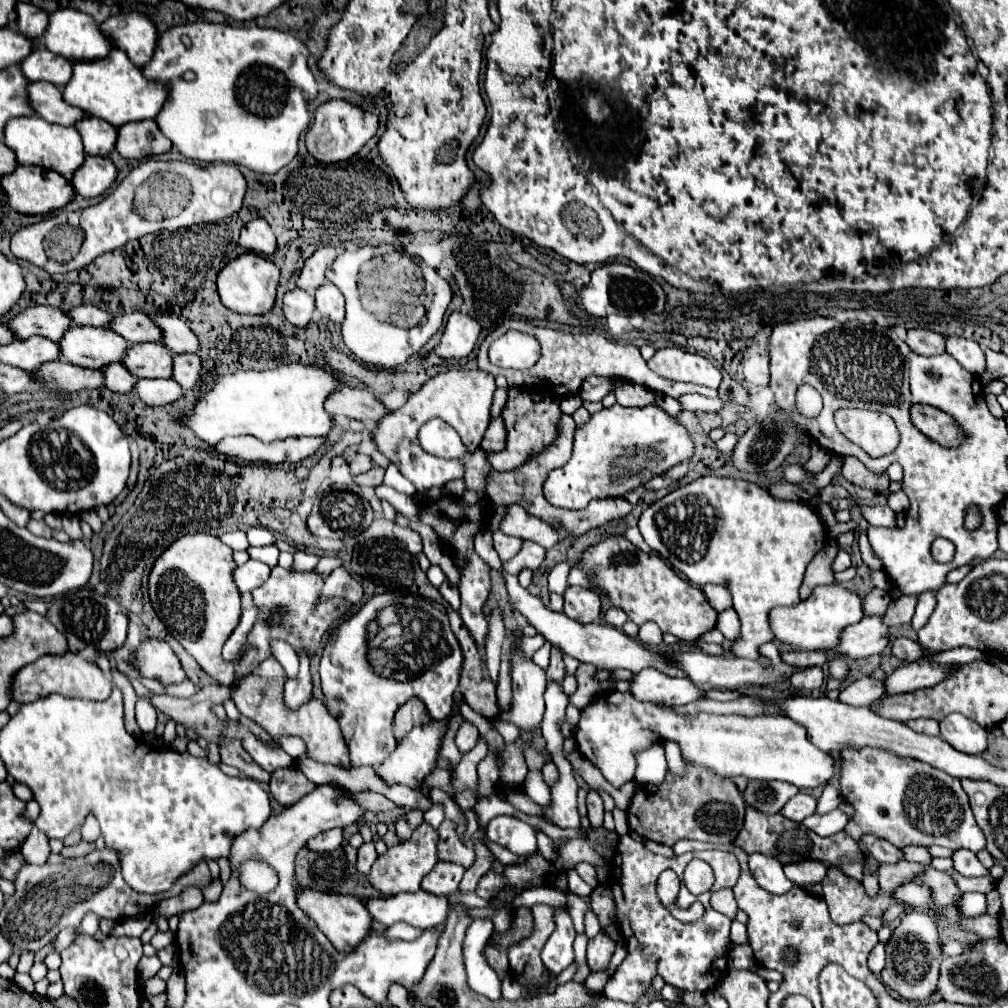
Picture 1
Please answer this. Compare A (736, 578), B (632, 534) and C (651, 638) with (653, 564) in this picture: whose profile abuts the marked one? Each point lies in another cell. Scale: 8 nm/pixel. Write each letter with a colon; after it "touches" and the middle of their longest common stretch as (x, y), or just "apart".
A: touches (675, 569)
B: touches (634, 545)
C: touches (656, 624)

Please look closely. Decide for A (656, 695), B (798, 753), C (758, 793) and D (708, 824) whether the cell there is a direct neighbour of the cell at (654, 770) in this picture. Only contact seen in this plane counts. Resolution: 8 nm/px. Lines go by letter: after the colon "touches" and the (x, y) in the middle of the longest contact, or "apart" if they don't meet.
A: apart
B: touches (639, 750)
C: apart
D: touches (655, 784)

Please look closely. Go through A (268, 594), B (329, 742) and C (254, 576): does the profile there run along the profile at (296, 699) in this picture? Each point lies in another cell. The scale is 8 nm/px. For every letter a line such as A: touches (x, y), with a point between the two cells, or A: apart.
A: touches (305, 651)
B: touches (283, 699)
C: apart

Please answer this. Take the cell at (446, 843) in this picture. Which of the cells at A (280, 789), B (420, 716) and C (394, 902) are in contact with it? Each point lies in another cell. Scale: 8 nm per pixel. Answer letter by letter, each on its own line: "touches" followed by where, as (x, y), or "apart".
A: apart
B: apart
C: apart

